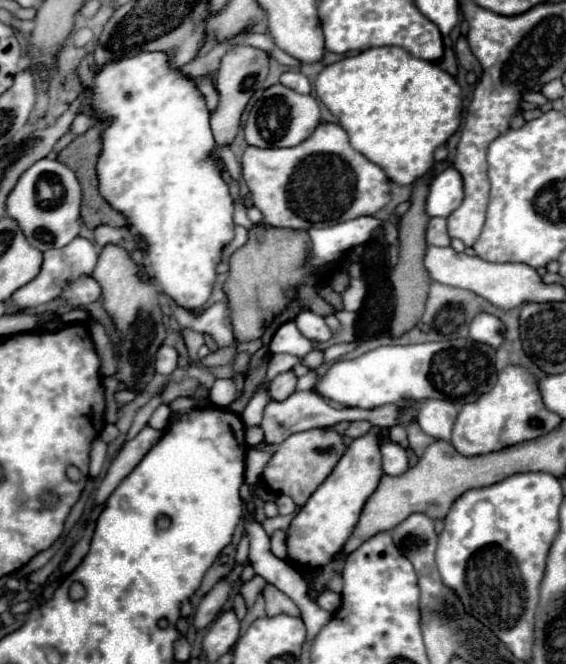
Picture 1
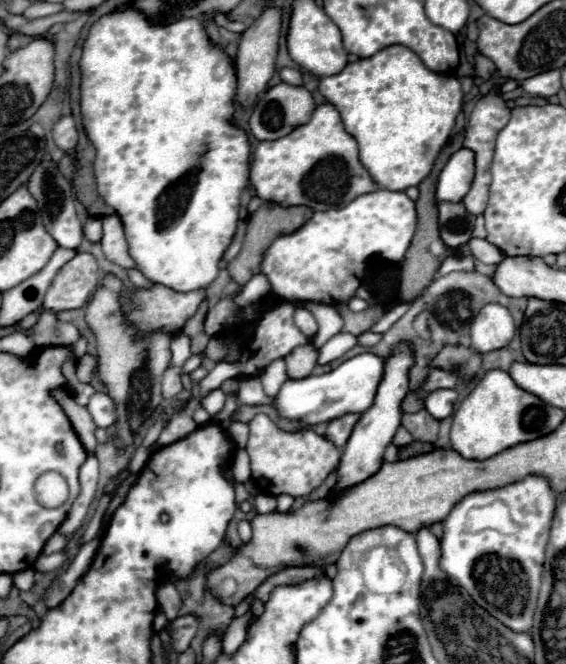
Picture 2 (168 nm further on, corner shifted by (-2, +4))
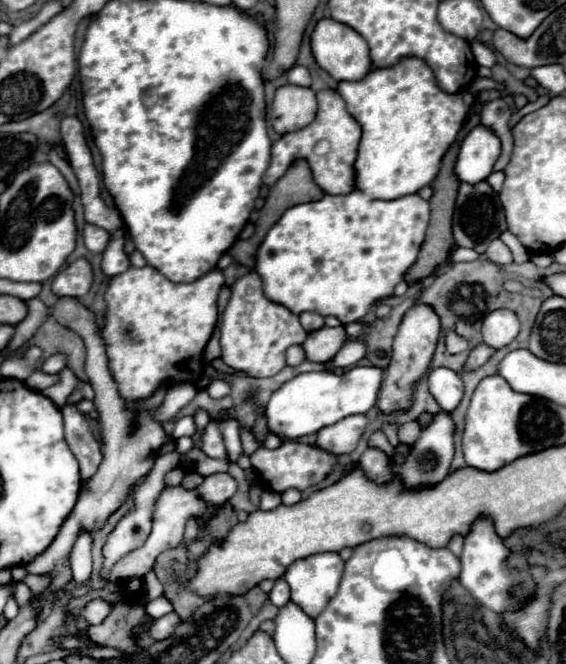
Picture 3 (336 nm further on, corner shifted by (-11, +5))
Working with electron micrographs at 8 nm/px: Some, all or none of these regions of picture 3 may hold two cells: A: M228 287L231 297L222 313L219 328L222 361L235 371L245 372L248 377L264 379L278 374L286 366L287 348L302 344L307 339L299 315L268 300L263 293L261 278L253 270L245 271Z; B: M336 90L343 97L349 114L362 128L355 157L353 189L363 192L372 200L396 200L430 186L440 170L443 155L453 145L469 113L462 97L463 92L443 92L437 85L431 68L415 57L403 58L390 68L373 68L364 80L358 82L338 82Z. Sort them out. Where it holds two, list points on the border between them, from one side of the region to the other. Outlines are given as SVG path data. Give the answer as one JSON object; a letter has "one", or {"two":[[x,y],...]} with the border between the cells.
{"A":"one","B":"one"}

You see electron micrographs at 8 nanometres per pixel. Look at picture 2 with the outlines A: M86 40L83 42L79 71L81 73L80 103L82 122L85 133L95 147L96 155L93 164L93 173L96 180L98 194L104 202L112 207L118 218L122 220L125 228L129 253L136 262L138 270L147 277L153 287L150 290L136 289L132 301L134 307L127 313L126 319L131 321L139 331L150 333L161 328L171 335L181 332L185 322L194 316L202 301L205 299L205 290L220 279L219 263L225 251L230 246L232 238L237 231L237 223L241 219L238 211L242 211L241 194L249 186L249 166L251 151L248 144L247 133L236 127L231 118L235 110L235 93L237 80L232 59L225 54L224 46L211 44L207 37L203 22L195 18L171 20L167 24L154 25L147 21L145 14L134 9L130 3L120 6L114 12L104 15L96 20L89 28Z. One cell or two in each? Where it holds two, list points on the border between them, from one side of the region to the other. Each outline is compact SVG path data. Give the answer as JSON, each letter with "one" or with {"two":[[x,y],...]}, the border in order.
{"A":{"two":[[153,284],[155,282],[161,283],[180,292],[197,290],[199,288],[204,290]]}}

